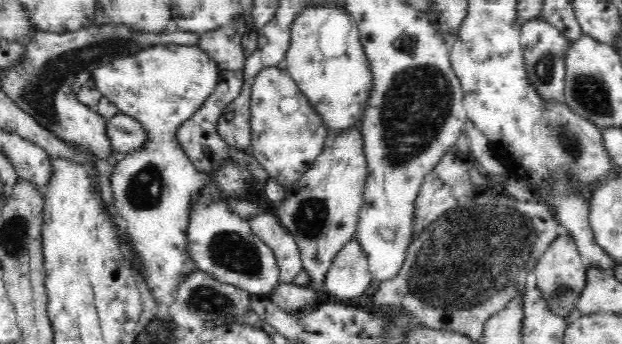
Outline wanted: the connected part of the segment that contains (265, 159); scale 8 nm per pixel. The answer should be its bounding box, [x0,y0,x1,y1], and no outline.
[250,66,331,187]

